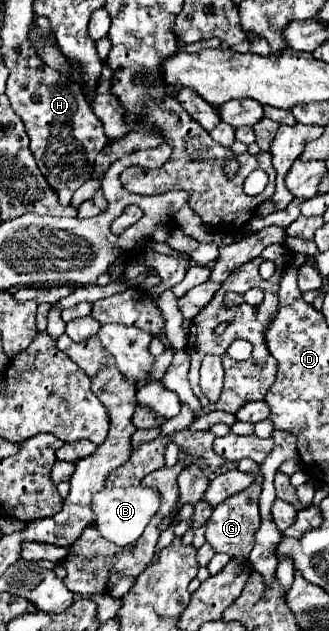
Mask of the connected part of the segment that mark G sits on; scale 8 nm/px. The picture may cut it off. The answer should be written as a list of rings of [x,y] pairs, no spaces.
[[[252,484],[250,488],[230,496],[230,500],[224,500],[218,504],[206,524],[206,540],[212,544],[216,552],[224,552],[230,558],[246,560],[252,546],[254,546],[254,534],[260,526],[260,514],[258,514],[258,496],[260,496],[260,486]]]

